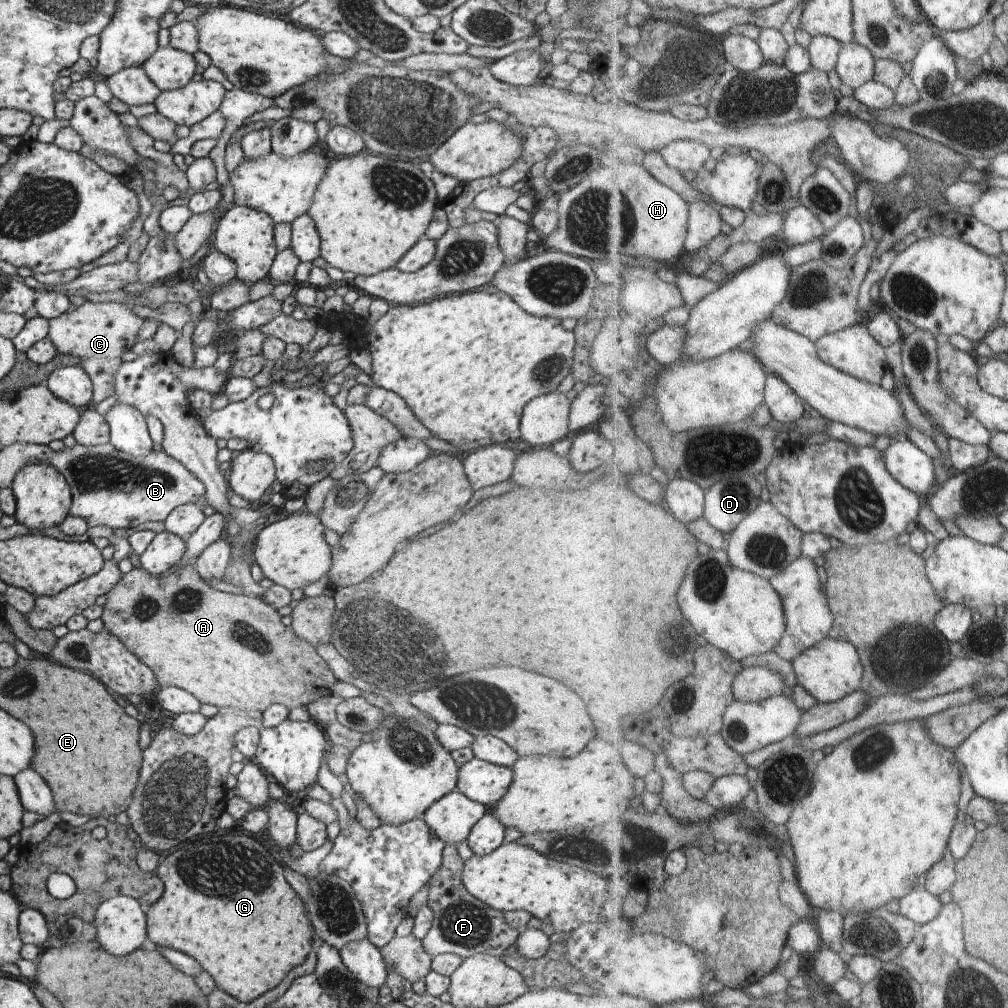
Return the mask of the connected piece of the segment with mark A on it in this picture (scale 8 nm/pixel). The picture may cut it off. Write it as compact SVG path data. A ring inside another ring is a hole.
M184 565L183 568L172 569L164 575L151 575L146 570L133 568L130 572L122 575L118 584L104 596L102 620L106 630L116 635L118 640L130 652L133 652L142 663L148 665L155 674L159 688L178 687L195 696L201 703L214 704L218 708L231 708L238 710L260 710L262 713L273 704L284 705L289 711L297 706L308 706L319 698L331 695L333 686L338 682L330 670L328 663L319 655L316 647L304 639L297 637L290 626L282 623L282 617L272 605L265 603L260 596L235 595L225 593L210 587L194 565Z

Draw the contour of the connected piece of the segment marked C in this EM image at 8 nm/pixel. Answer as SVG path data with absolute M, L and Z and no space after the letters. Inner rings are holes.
M85 301L72 312L65 312L49 320L47 337L52 341L58 353L80 356L79 364L92 379L93 399L96 406L108 396L115 394L115 378L122 356L138 342L138 333L143 321L132 312L131 306L124 301L94 303Z

